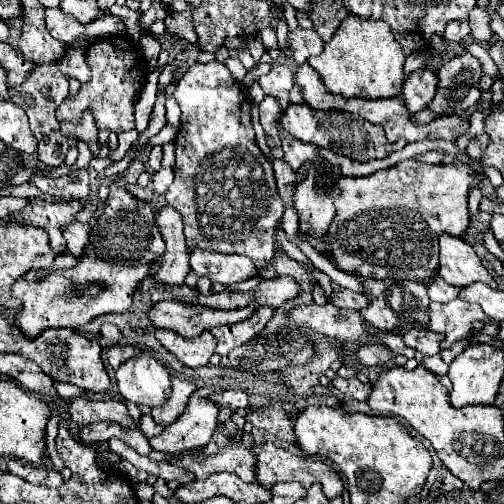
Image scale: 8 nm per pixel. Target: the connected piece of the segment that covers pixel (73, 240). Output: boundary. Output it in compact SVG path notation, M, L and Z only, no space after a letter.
M72 222L72 224L64 226L62 232L64 232L70 254L74 254L74 256L82 254L84 248L86 248L86 242L90 242L90 224Z

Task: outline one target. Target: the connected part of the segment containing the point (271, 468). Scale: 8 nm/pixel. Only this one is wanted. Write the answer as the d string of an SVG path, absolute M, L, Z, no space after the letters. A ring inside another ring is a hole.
M266 442L266 444L256 444L256 446L254 446L254 456L256 456L256 460L258 460L256 470L254 470L258 484L274 486L274 484L278 484L278 482L292 482L292 480L296 480L296 482L300 482L304 488L310 488L312 482L322 482L324 494L326 494L328 500L332 500L332 498L336 498L336 496L342 494L342 488L344 488L344 486L342 486L342 480L340 480L338 472L336 472L332 466L324 464L324 462L314 462L312 458L296 456L296 454L292 454L292 452L286 452L286 450L282 450L282 448L276 448L276 446L270 444L270 442Z

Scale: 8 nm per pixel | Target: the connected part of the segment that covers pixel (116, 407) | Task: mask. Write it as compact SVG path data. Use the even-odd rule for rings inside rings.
M76 398L68 406L70 418L78 426L94 424L94 422L116 422L126 428L134 428L134 420L128 414L128 408L124 402L94 402L88 398Z

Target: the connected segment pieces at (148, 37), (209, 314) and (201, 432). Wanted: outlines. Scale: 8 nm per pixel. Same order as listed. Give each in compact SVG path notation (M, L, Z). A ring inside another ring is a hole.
M148 32L143 33L138 44L140 45L142 54L144 53L146 59L149 59L149 56L151 56L150 58L155 59L159 57L162 47L152 34L148 34Z
M162 300L148 310L148 318L154 328L166 328L178 332L184 338L194 338L200 336L204 330L246 320L254 314L254 310L256 302L248 304L244 310L212 310L200 304Z
M192 394L184 414L166 426L160 436L150 438L150 446L158 452L170 454L202 448L214 434L214 428L218 424L216 416L218 408L210 400Z

